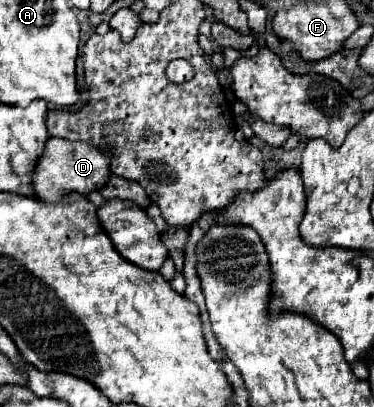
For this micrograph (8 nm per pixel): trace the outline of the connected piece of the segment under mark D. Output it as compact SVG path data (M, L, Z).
M50 138L46 142L44 154L36 162L32 170L32 188L38 198L58 202L68 192L80 192L90 194L94 190L100 190L110 176L110 156L98 150L96 146L90 146L88 142L72 142L64 138Z

